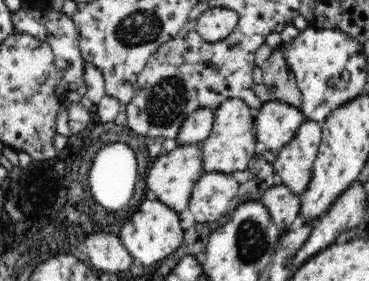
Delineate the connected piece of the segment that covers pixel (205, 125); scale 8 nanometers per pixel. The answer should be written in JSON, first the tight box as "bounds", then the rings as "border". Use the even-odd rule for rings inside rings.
{"bounds":[176,106,214,144],"border":[[[208,106],[197,108],[180,125],[176,141],[181,144],[202,143],[212,131],[214,109]]]}

